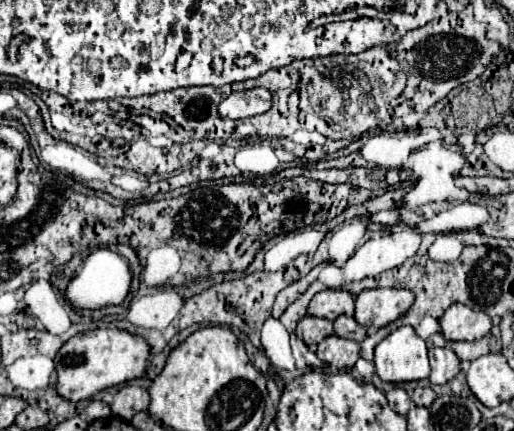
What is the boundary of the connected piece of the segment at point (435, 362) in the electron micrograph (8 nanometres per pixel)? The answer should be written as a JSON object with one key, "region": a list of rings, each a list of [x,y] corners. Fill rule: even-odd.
{"region":[[[431,346],[429,348],[429,360],[431,360],[431,376],[429,376],[429,380],[433,384],[447,384],[449,380],[453,380],[461,372],[459,358],[449,348]]]}

